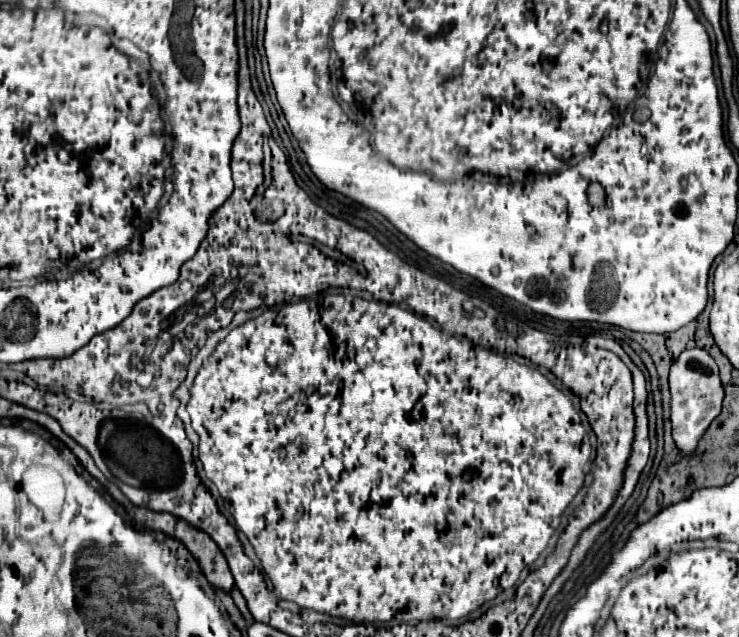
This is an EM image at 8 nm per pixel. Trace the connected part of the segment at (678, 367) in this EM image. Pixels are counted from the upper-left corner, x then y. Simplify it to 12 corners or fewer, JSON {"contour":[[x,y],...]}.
{"contour":[[683,351],[671,367],[671,425],[683,455],[721,413],[713,357]]}

